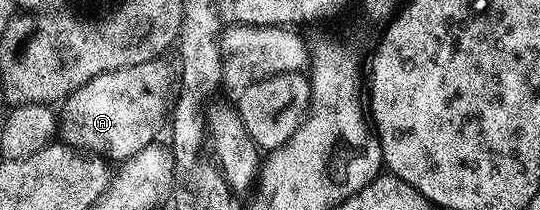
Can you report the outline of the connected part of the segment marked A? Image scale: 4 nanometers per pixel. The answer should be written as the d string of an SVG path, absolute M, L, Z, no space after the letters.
M166 60L137 63L133 67L121 67L117 71L109 71L89 79L79 89L75 89L62 102L61 112L57 117L57 129L62 140L76 149L100 154L115 163L122 163L128 157L137 155L141 147L156 144L159 132L164 132L169 121L169 110L173 105L173 86L177 77L166 65Z

